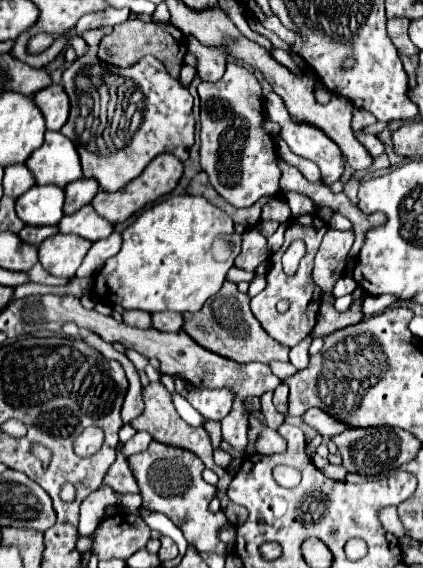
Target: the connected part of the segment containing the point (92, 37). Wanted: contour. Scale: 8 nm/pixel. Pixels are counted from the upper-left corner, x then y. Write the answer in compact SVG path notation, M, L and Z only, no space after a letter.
M106 26L104 28L99 28L99 30L87 30L87 32L83 32L81 36L83 36L83 40L89 44L91 52L95 52L97 46L99 46L99 42L101 42L101 38L103 38L105 34L110 34L112 31L113 27Z

